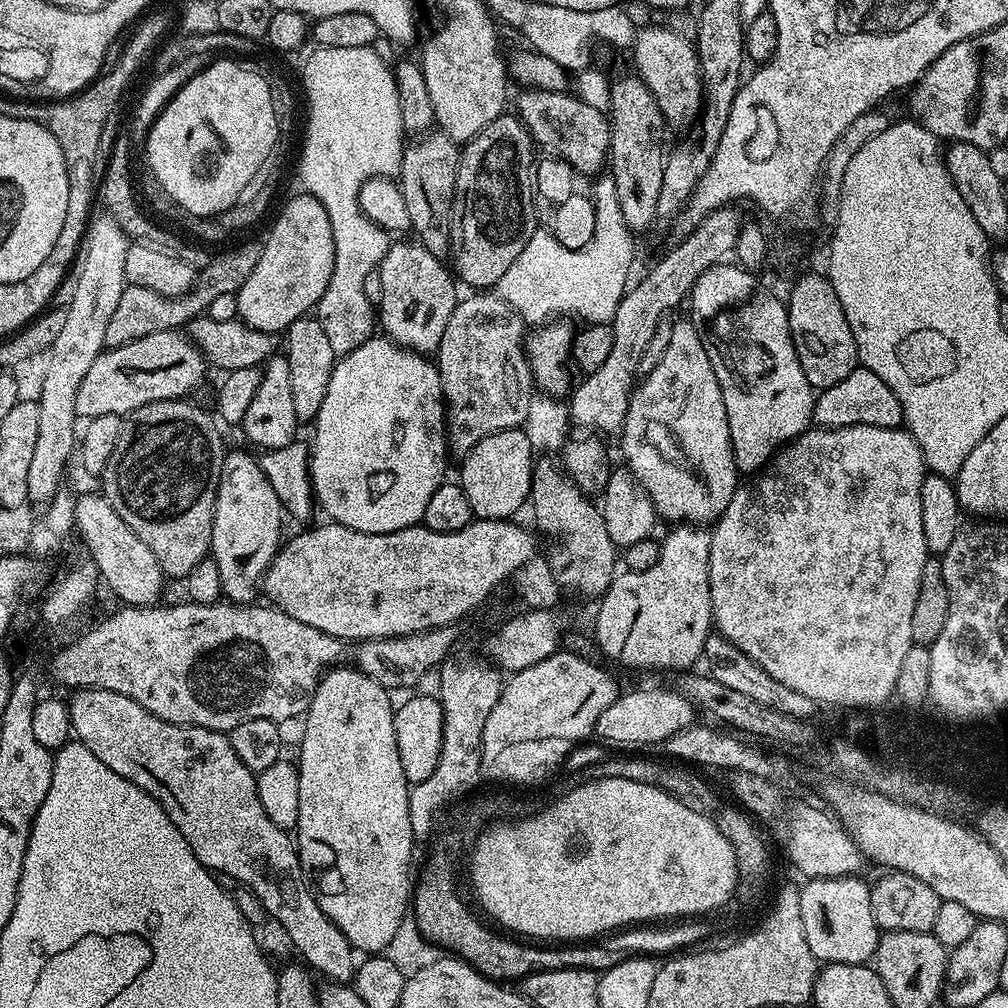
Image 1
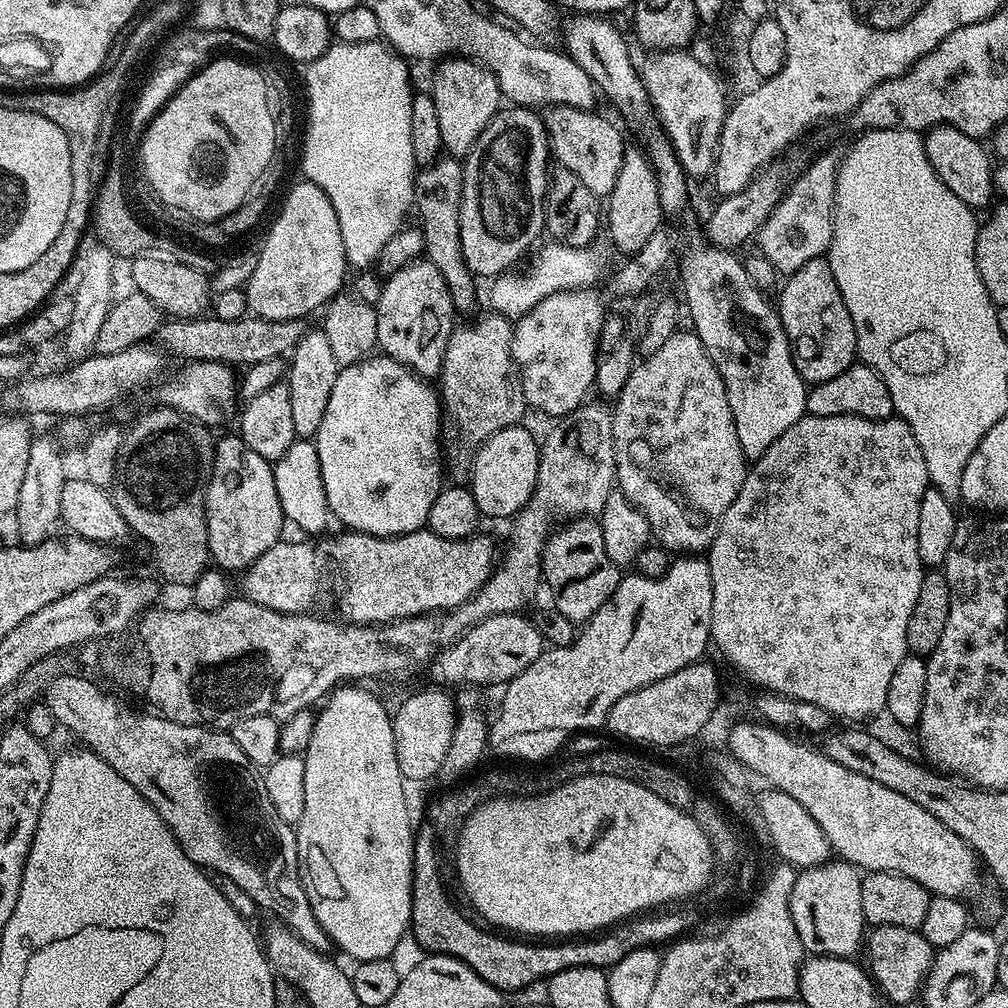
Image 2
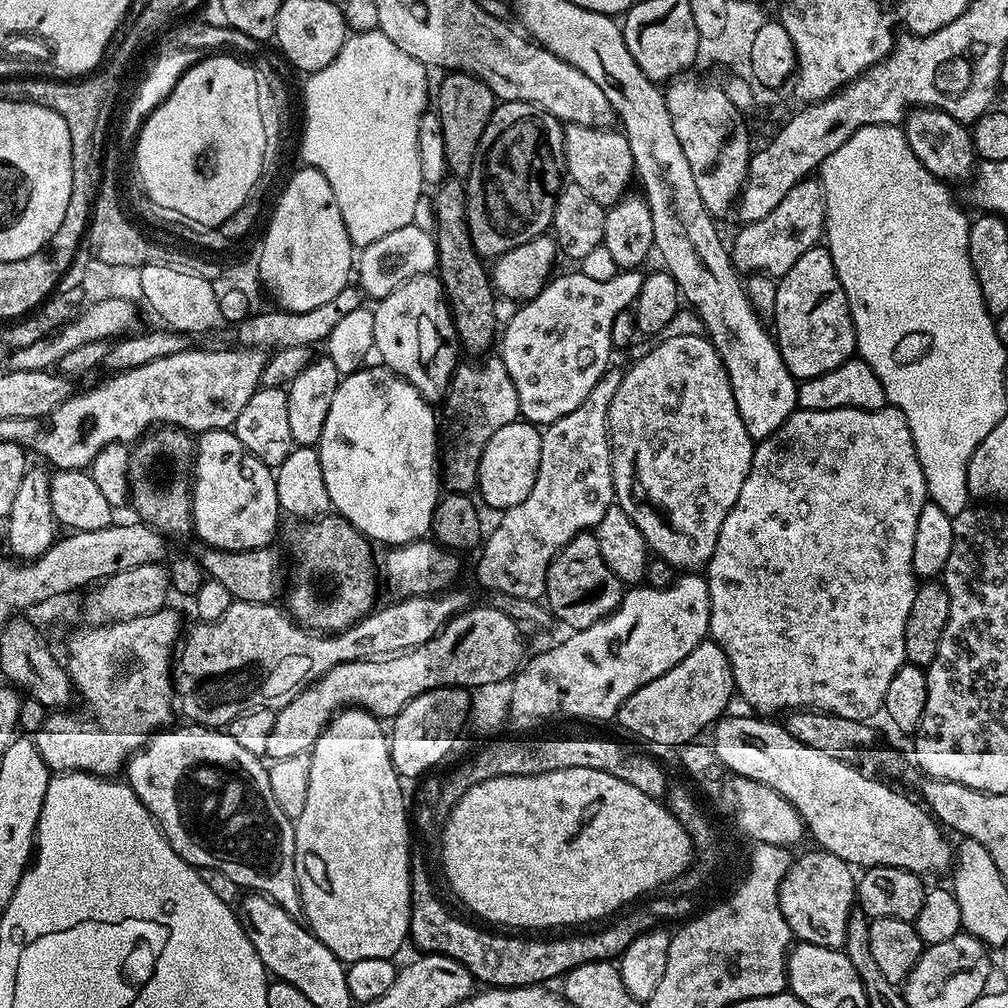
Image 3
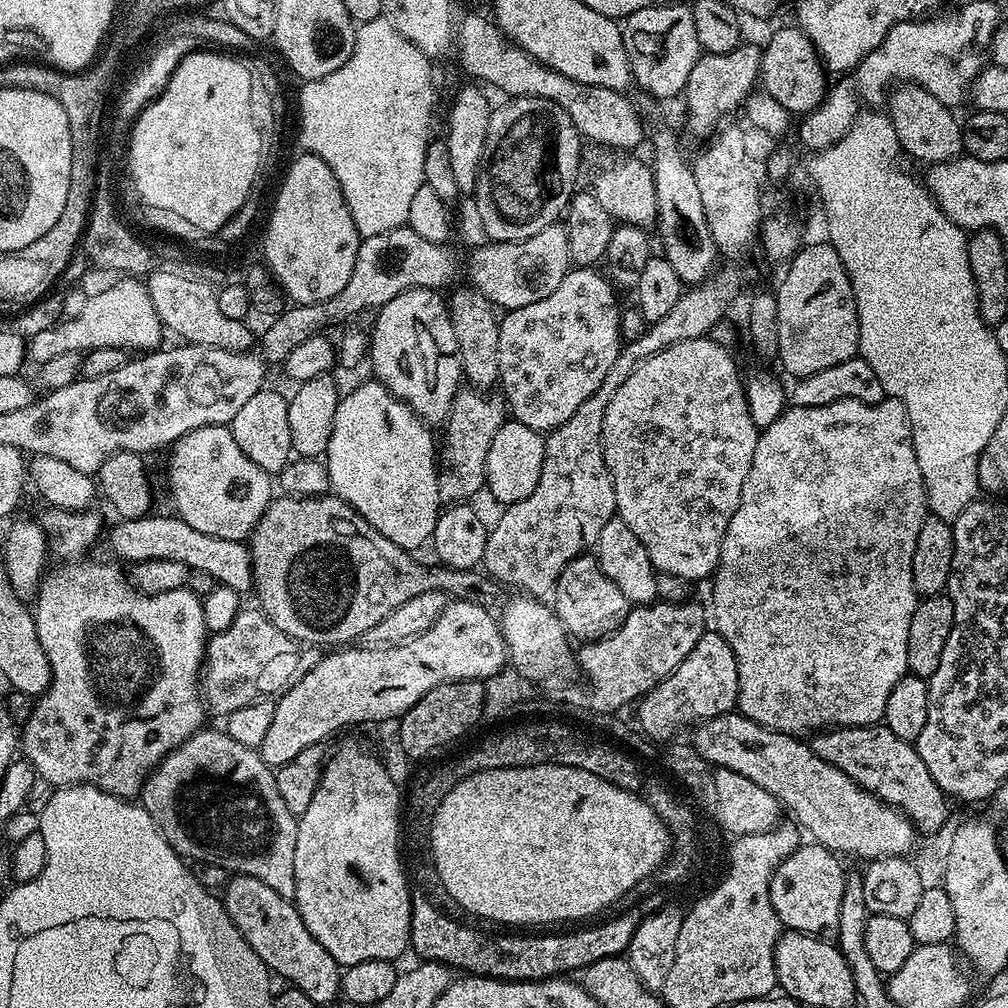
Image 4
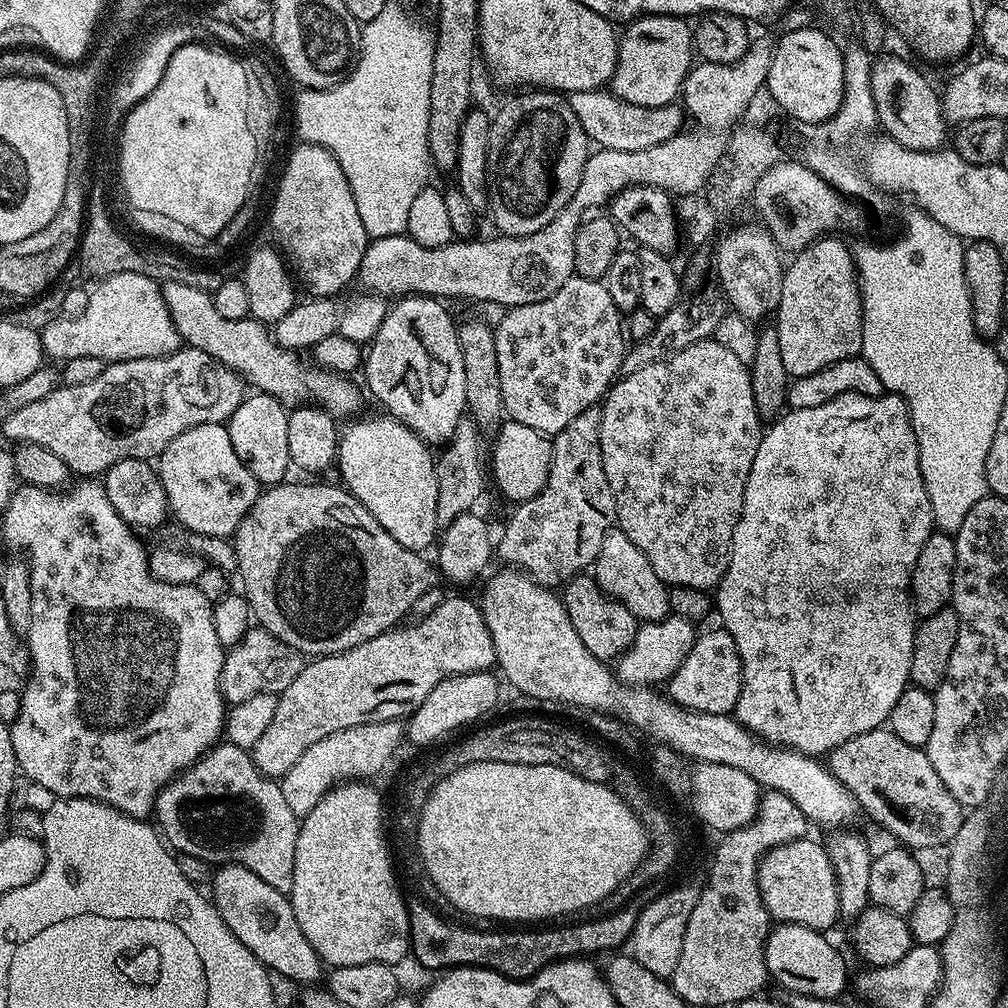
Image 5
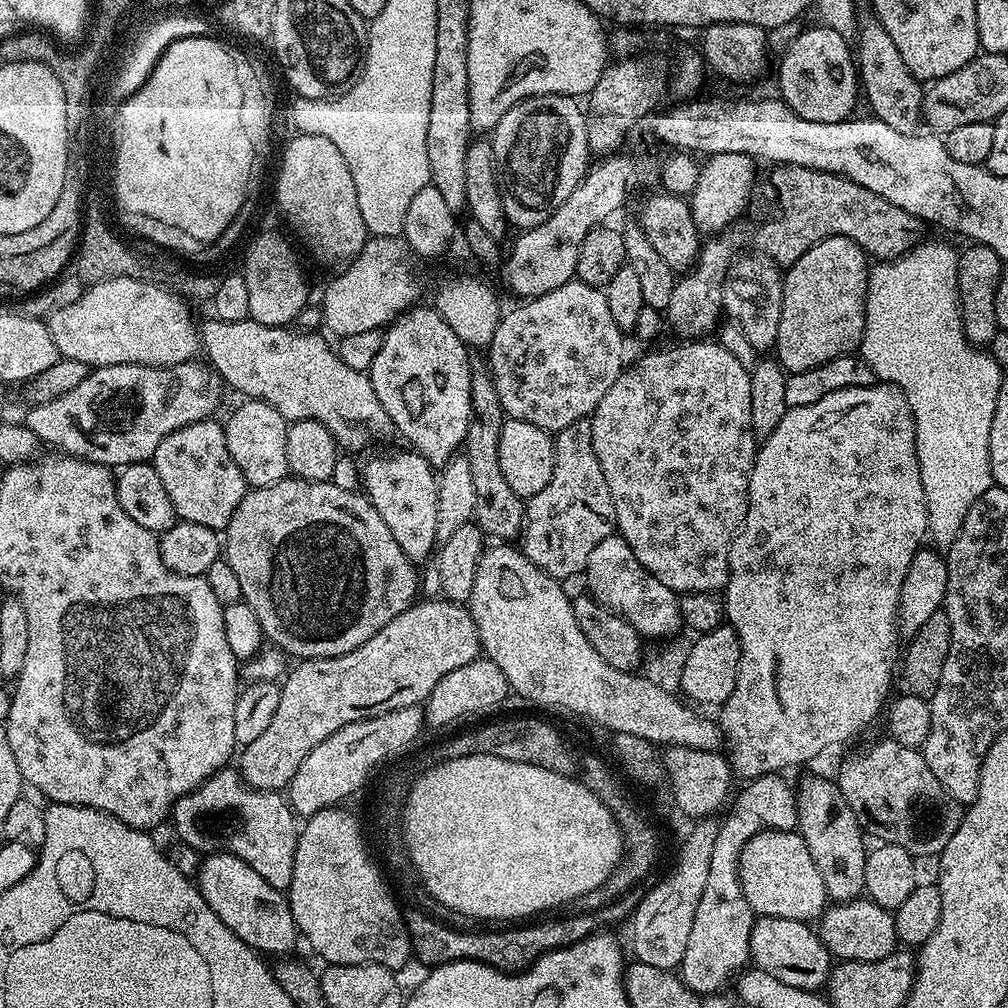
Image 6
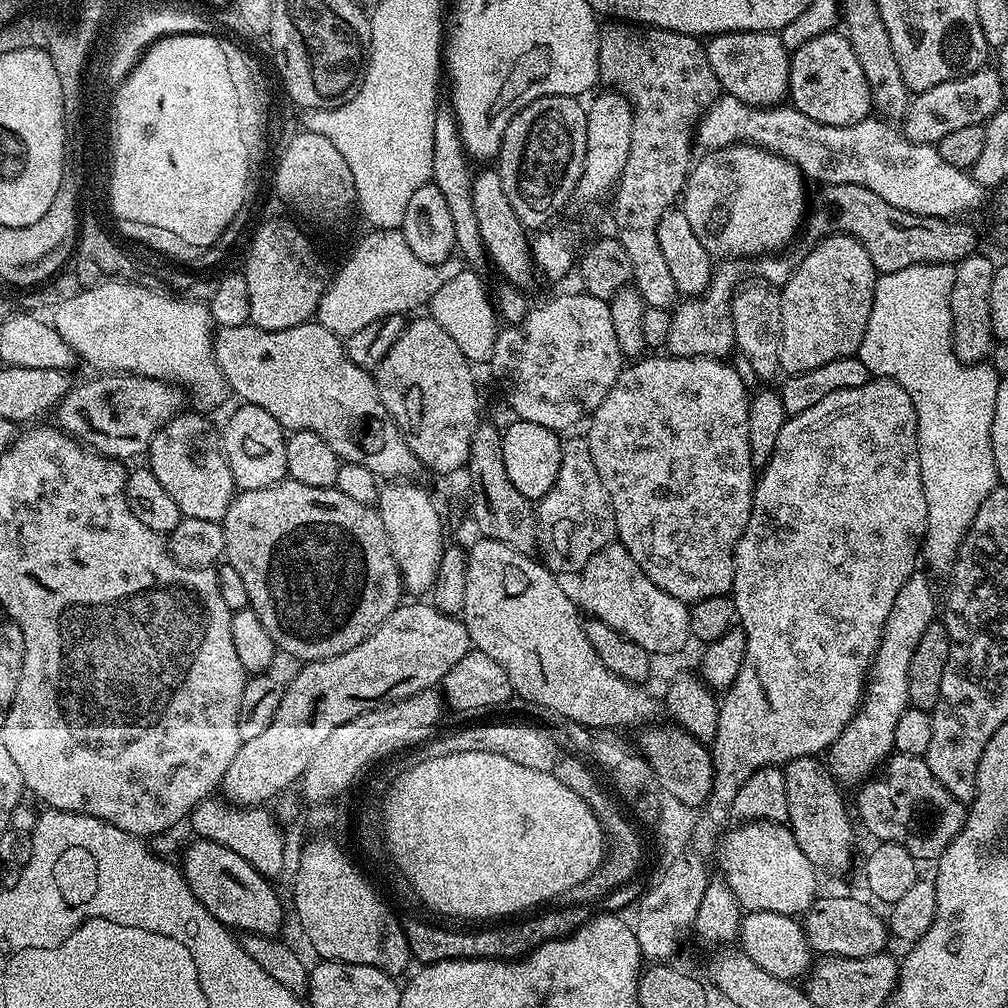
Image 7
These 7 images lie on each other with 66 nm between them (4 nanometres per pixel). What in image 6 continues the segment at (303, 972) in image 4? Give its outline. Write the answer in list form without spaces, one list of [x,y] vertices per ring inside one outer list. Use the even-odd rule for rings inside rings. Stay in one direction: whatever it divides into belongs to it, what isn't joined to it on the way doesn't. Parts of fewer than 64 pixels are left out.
[[[214,852],[205,855],[200,861],[200,871],[194,877],[202,898],[246,942],[248,947],[255,948],[257,953],[269,952],[272,958],[280,958],[298,944],[296,923],[292,917],[292,908],[287,895],[281,889],[270,886],[262,874],[255,872],[242,858],[225,852]]]

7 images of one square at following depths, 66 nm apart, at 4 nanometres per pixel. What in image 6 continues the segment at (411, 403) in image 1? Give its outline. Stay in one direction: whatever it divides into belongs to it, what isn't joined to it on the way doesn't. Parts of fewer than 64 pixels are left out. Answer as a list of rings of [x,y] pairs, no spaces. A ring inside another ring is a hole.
[[[403,450],[389,456],[376,456],[362,468],[362,488],[368,500],[382,514],[394,542],[414,562],[421,562],[433,555],[435,526],[437,525],[438,502],[436,501],[438,476],[432,465],[417,452]]]

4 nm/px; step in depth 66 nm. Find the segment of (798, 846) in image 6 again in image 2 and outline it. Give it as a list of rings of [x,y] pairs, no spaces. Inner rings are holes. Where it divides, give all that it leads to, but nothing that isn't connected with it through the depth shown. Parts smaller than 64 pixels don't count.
[[[839,858],[829,859],[823,864],[814,866],[813,868],[803,869],[797,875],[796,881],[794,882],[794,890],[790,894],[790,914],[794,918],[794,926],[798,930],[798,938],[802,942],[805,953],[811,954],[813,956],[843,956],[845,958],[855,957],[856,951],[861,951],[862,945],[866,940],[866,921],[864,919],[864,914],[862,912],[862,886],[860,881],[862,879],[861,869],[857,868],[855,864],[848,863],[847,860],[841,860]]]

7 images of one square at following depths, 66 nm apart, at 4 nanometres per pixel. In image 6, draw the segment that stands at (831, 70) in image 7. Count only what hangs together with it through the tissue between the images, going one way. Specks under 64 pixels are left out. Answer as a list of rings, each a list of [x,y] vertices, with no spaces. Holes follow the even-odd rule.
[[[827,26],[805,27],[779,57],[779,99],[810,122],[842,122],[853,115],[862,96],[853,49],[838,30]]]

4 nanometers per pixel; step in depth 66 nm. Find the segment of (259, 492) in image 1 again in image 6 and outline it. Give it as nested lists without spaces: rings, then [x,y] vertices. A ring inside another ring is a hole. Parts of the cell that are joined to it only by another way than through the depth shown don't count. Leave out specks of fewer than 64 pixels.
[[[216,418],[199,420],[190,426],[182,426],[182,430],[174,430],[174,434],[166,434],[162,442],[158,442],[158,450],[154,450],[150,461],[158,470],[158,478],[162,478],[162,486],[166,486],[166,494],[170,494],[170,502],[174,506],[180,520],[198,522],[198,526],[210,526],[217,530],[228,527],[234,510],[238,510],[238,502],[250,491],[244,481],[242,470],[230,458],[230,450],[226,446],[224,424]]]

